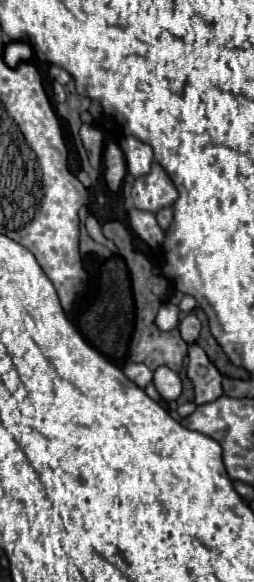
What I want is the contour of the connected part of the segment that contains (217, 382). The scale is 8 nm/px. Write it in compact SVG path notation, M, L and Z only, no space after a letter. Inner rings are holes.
M192 344L188 348L190 364L188 364L188 378L194 384L196 392L196 404L212 402L218 396L222 396L222 374L220 370L208 360L206 352L198 346Z

